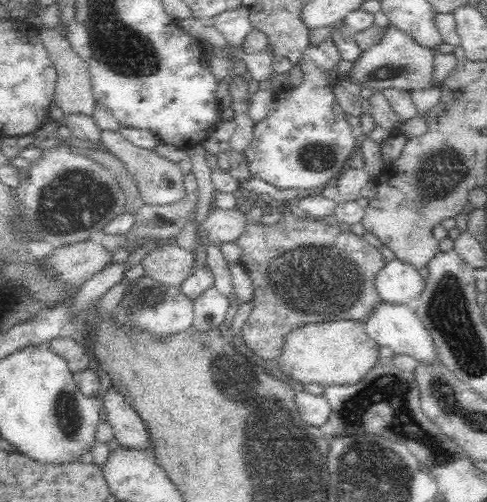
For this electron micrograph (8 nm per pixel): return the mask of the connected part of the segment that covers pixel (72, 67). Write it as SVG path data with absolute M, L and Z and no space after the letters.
M41 28L40 35L42 35L42 43L48 51L50 60L57 70L53 100L56 124L63 124L64 118L70 114L84 114L92 117L97 103L91 89L91 76L87 62L74 53L67 38L62 37L54 29Z

